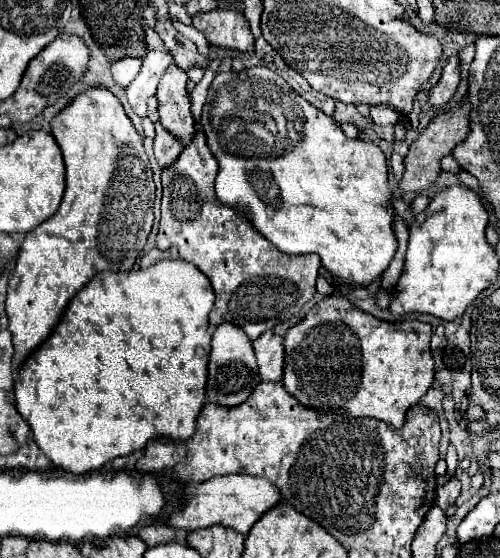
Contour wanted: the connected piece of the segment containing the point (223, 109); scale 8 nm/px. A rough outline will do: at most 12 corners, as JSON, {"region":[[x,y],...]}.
{"region":[[266,66],[202,118],[218,200],[368,286],[398,240],[386,156]]}

